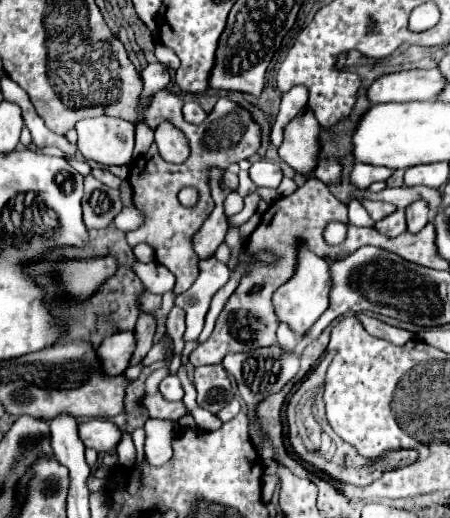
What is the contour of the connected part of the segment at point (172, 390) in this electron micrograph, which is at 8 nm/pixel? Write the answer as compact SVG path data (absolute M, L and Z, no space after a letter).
M168 375L162 383L160 383L160 393L168 399L168 401L180 401L184 397L184 391L180 387L180 381L176 375Z

